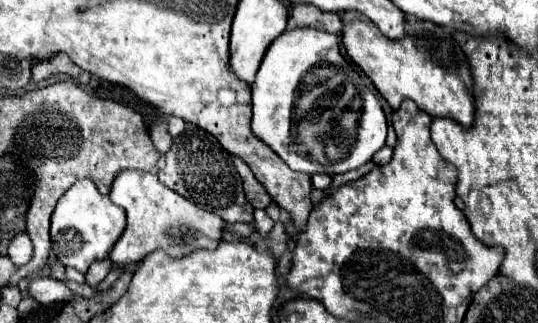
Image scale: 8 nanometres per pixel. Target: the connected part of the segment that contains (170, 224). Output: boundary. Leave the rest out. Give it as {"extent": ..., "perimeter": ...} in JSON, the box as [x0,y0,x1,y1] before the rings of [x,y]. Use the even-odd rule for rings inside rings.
{"extent":[110,169,222,267],"perimeter":[[[138,169],[120,171],[112,181],[110,199],[116,205],[120,205],[128,215],[126,229],[110,253],[114,267],[128,267],[156,249],[168,251],[170,257],[182,257],[192,249],[200,247],[214,249],[222,239],[222,219],[218,219],[214,213],[206,213],[192,201],[168,189],[164,183],[158,181],[156,173]],[[218,221],[220,221],[220,237],[218,237]]]}

